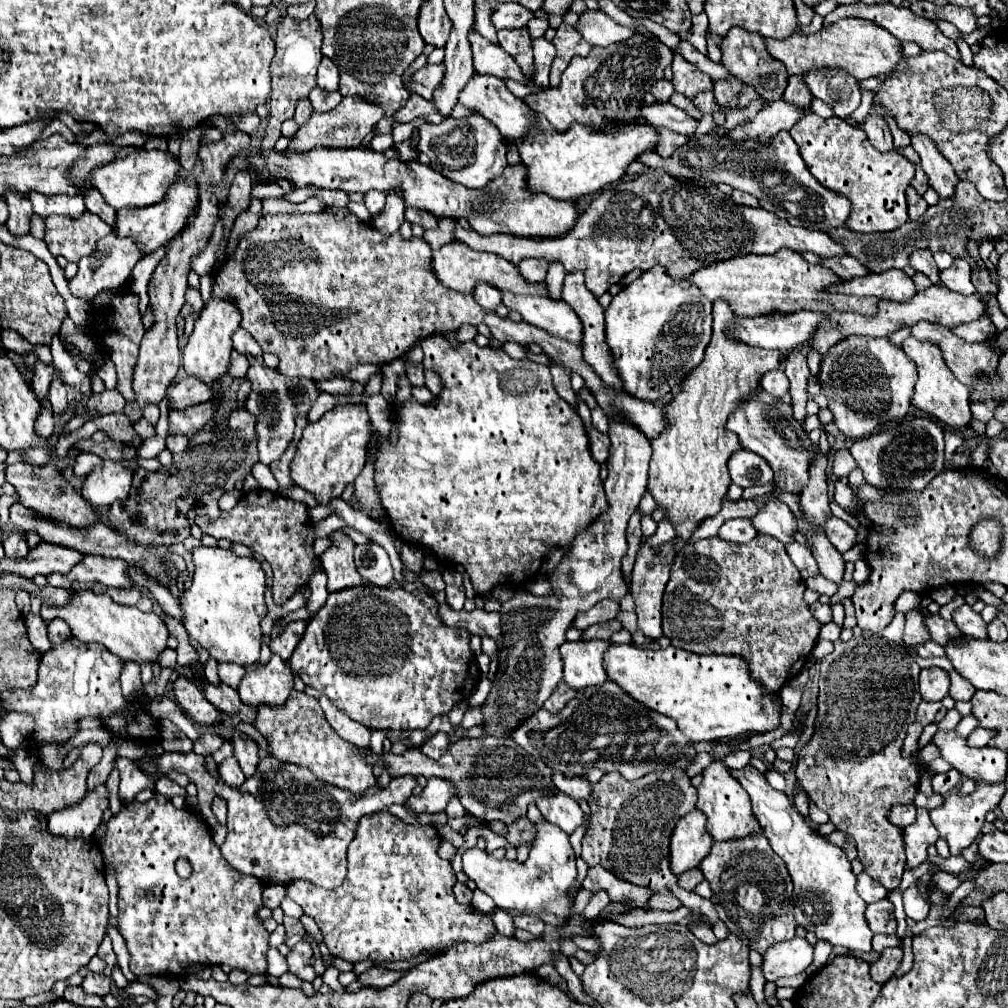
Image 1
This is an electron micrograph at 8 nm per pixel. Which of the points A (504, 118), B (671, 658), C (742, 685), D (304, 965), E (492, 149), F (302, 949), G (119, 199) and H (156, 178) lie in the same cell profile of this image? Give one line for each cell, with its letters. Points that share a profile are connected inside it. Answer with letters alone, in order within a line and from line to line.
A
B C
D F
E
G H

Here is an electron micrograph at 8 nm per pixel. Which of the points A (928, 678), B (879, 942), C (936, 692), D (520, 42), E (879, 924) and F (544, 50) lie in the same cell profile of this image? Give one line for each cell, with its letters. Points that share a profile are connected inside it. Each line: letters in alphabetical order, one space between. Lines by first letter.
A C
B
D
E
F

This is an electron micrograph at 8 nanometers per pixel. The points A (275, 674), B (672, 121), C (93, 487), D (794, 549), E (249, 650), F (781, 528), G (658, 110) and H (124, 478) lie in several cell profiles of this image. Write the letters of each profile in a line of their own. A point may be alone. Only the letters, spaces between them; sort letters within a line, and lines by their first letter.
A
B G
C H
D
E
F

